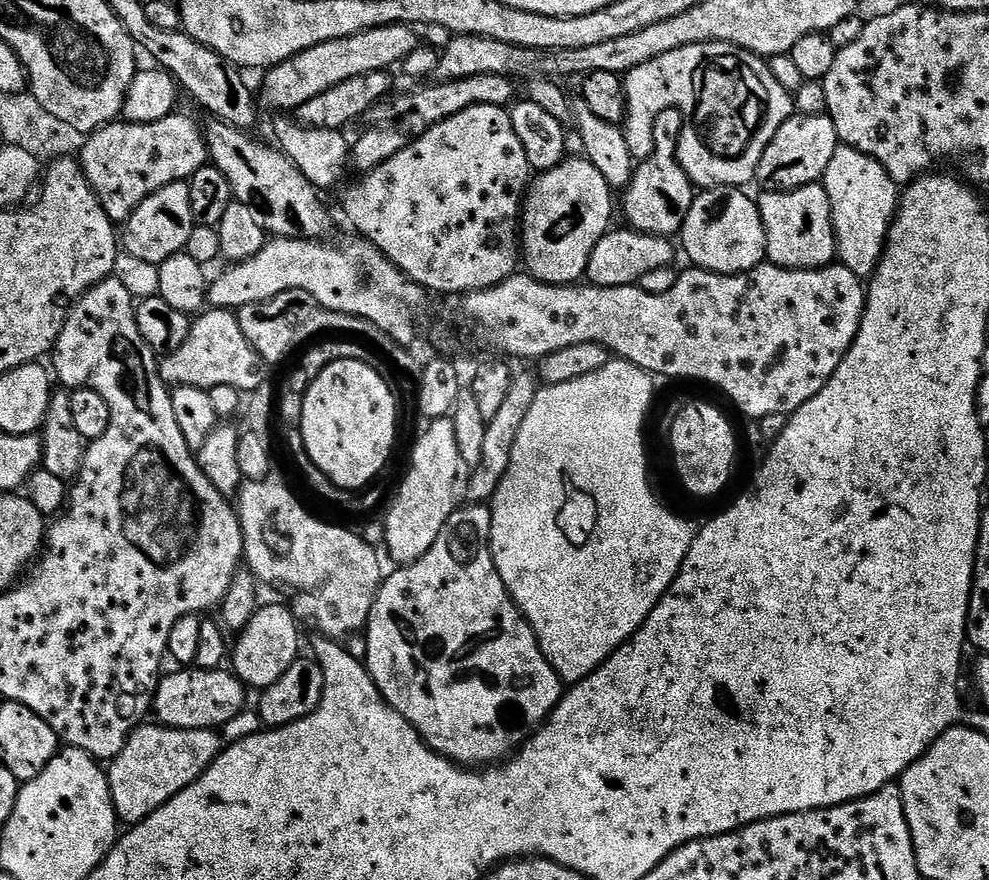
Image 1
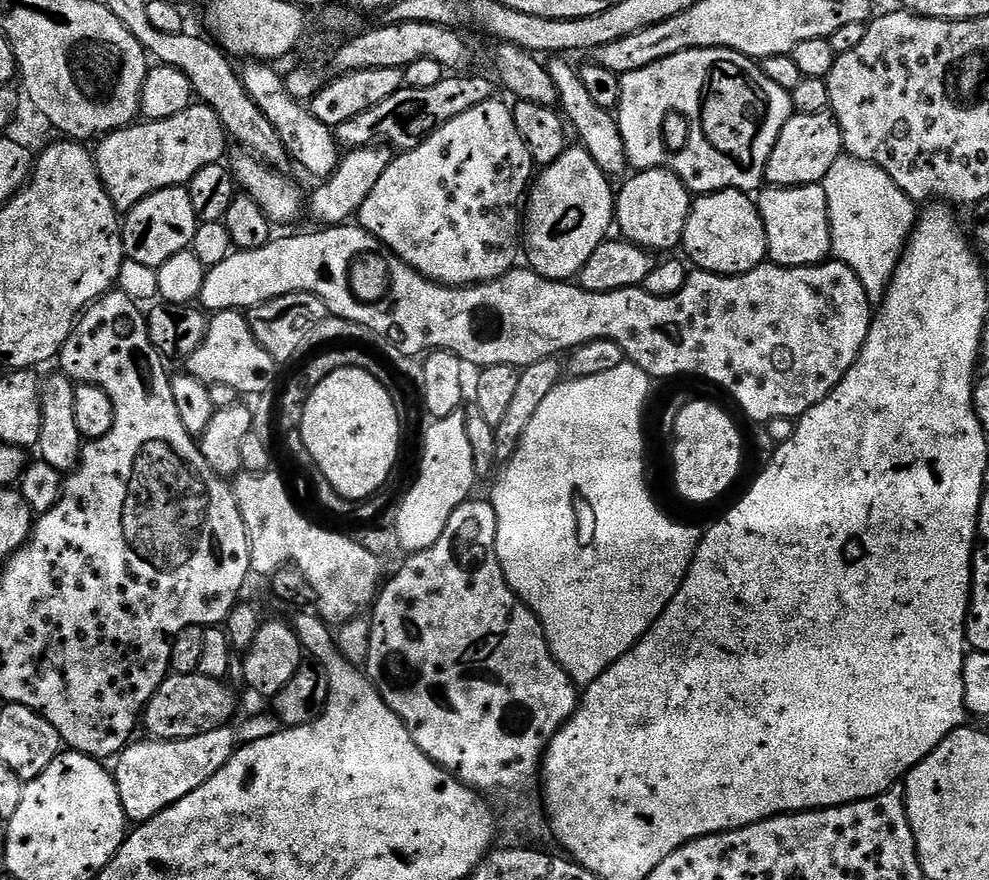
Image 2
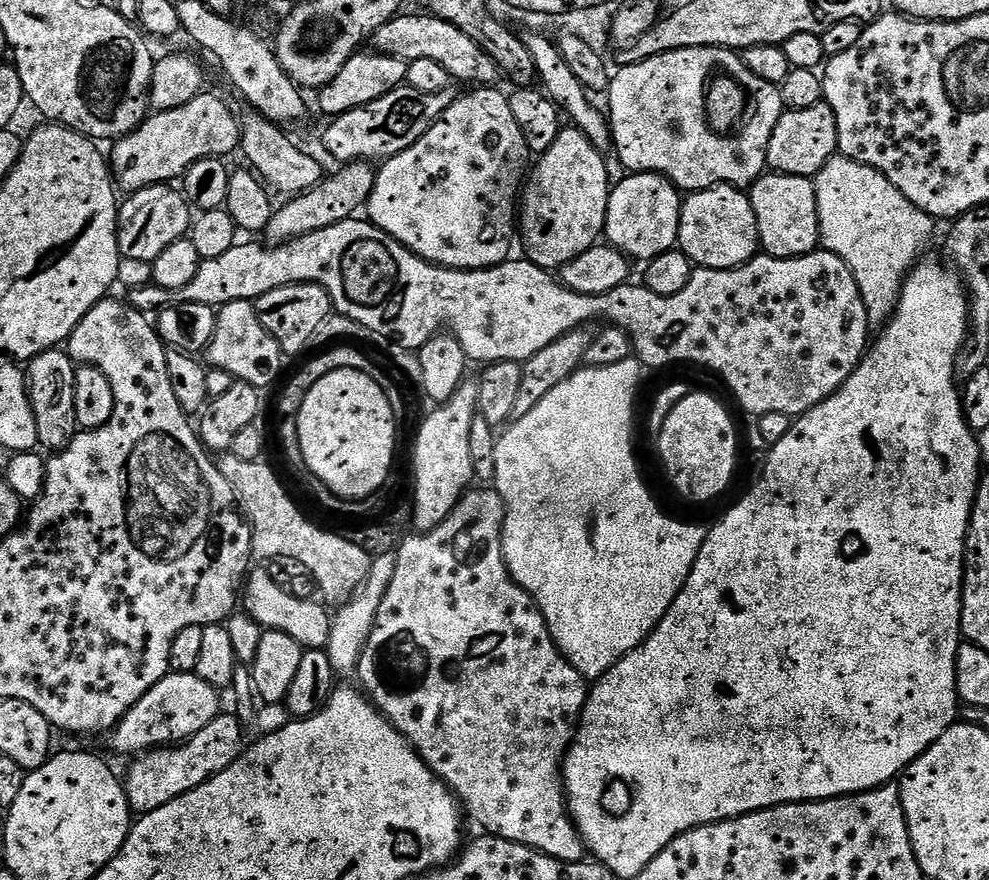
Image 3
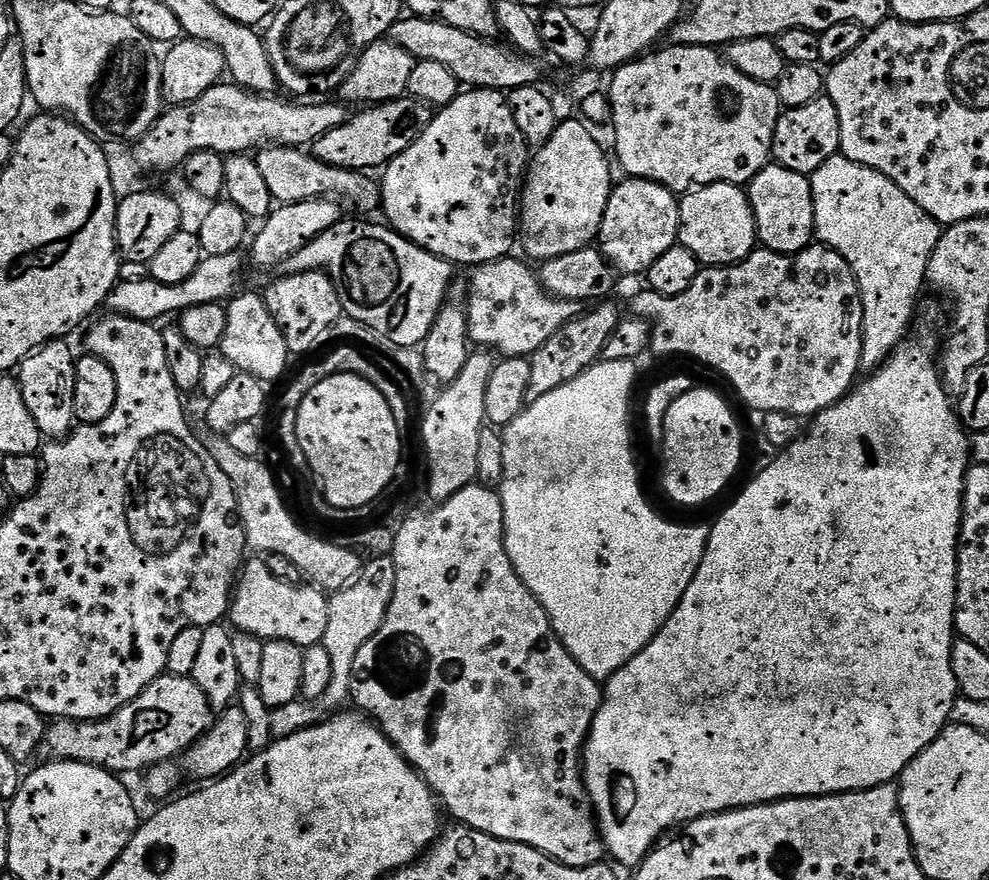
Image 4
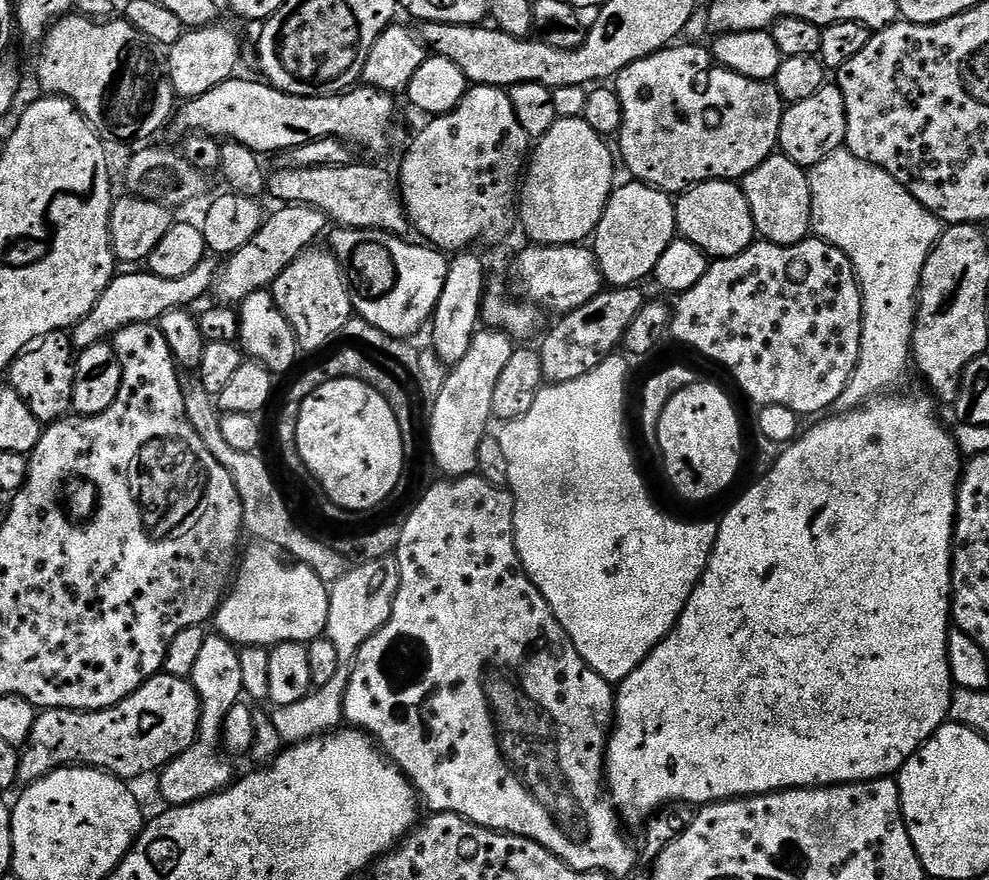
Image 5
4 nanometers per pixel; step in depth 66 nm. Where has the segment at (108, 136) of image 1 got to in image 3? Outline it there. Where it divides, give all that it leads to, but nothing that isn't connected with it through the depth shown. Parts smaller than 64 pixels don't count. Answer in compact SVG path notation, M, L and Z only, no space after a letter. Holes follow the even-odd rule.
M205 90L186 102L186 106L165 112L153 111L129 136L115 141L111 145L110 168L119 187L131 194L152 184L179 181L194 162L208 156L228 158L239 147L240 116L232 113L231 106L222 97Z

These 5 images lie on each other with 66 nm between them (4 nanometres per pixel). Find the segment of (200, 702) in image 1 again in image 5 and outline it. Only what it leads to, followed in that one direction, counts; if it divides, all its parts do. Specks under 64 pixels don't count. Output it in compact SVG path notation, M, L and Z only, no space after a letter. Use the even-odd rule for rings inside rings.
M157 674L113 708L103 708L100 712L75 712L65 708L41 711L20 754L19 783L27 786L54 770L73 766L98 768L102 772L111 772L113 776L132 782L135 776L144 776L147 772L159 773L171 760L181 756L196 741L199 730L200 699L191 683L177 676Z

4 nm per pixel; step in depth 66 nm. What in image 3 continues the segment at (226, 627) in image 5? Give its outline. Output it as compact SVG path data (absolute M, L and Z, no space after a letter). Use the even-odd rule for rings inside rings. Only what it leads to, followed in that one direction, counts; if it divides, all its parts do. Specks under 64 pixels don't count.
M253 571L247 577L242 588L242 608L249 616L253 616L265 630L285 632L298 642L305 650L324 650L328 647L332 616L323 603L315 604L312 600L303 600L292 592L287 592L268 572Z

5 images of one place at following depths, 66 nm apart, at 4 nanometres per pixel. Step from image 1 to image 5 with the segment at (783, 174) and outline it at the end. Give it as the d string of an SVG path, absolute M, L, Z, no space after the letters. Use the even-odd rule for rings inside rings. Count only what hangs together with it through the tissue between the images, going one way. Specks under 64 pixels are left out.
M825 82L818 94L806 98L803 102L789 104L784 109L780 123L779 151L799 168L811 170L818 162L825 160L832 152L845 147L846 106L839 88L835 83Z

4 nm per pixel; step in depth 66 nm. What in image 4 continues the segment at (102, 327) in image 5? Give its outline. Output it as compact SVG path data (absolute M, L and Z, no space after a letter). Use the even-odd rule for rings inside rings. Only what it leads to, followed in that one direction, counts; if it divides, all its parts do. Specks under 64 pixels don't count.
M240 252L205 256L198 270L186 278L186 282L167 284L151 278L117 283L108 295L106 308L117 316L129 316L135 320L160 322L163 316L175 317L190 310L190 306L206 306L227 302L241 291L240 279L244 276L244 260Z

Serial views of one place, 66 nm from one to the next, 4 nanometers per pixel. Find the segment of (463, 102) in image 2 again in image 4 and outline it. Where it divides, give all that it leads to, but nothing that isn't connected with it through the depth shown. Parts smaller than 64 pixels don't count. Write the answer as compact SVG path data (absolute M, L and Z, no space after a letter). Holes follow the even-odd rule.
M409 94L399 96L397 100L391 100L385 104L373 104L357 111L357 114L349 115L342 126L334 126L334 130L326 130L322 138L318 138L310 146L311 155L316 156L322 162L326 162L335 168L345 168L351 172L364 172L372 170L368 168L383 169L388 161L402 154L424 132L426 126L430 126L434 115L433 105L424 100L417 100Z

